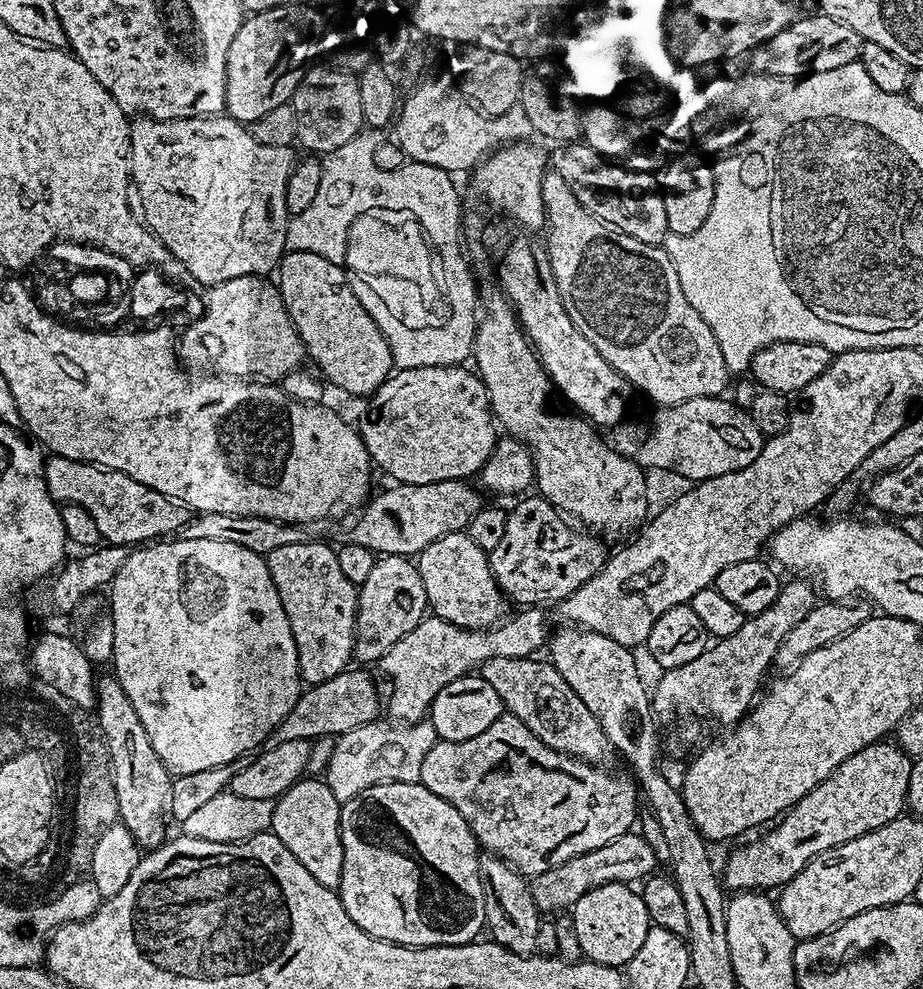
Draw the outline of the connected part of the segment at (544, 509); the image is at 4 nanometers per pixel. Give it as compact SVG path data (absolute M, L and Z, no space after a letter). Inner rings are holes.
M528 494L516 502L508 512L506 534L502 534L498 546L488 553L492 574L505 597L509 601L517 600L520 606L536 606L544 602L540 600L565 600L602 567L606 551L592 534L572 536L568 540L569 521L543 496Z

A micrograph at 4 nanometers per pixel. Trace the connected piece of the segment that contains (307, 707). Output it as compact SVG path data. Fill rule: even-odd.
M347 668L327 679L326 682L307 687L300 695L294 709L264 739L262 750L274 750L285 742L323 738L337 738L364 724L377 721L382 702L378 700L378 690L371 676L364 670Z

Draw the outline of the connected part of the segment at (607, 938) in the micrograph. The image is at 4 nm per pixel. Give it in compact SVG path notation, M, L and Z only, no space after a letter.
M602 884L591 888L578 898L570 913L574 934L578 936L583 955L595 964L623 969L638 954L650 927L648 911L643 895L635 887L626 884Z

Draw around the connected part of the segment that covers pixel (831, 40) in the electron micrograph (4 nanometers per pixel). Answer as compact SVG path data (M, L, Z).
M823 14L801 15L786 30L778 30L774 38L752 49L753 73L762 76L782 76L799 78L810 74L822 74L826 70L838 70L840 66L850 66L860 58L860 36L846 22L835 20Z

